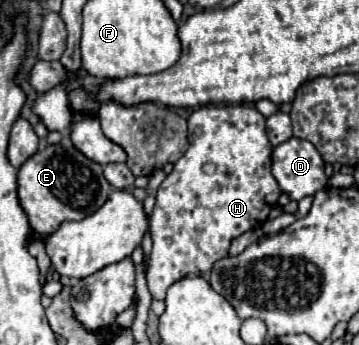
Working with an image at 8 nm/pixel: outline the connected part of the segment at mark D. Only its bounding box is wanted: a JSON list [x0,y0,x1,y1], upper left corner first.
[271,138,327,200]

